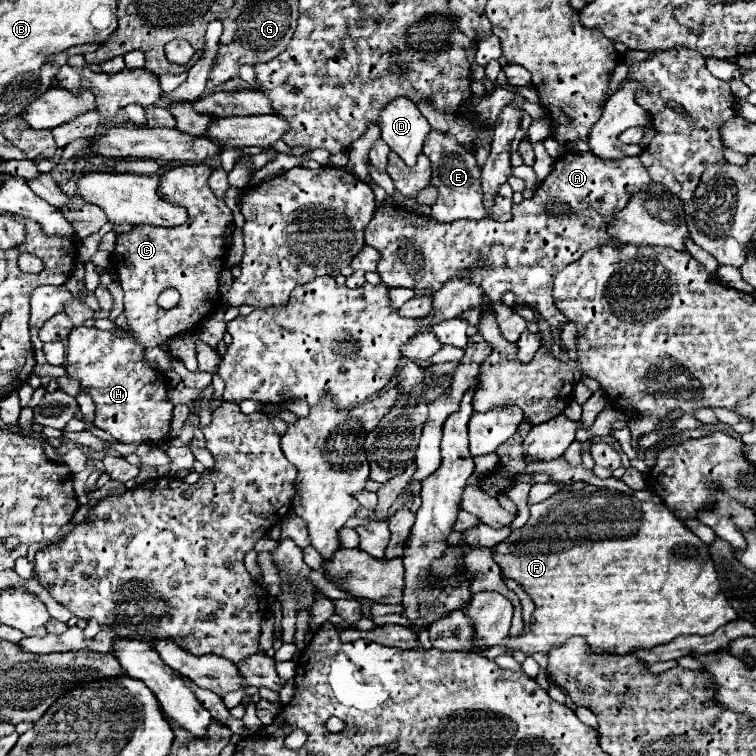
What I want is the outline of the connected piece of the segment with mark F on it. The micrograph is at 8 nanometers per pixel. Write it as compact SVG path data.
M583 486L583 488L575 488L575 490L561 490L559 494L551 496L549 500L541 502L541 504L533 504L531 506L531 516L527 520L527 524L519 530L515 530L507 540L503 540L497 550L493 550L493 560L499 564L501 568L501 576L503 578L511 578L515 580L527 594L529 598L535 602L535 610L531 616L531 624L529 630L521 632L517 638L507 636L499 646L493 648L493 658L507 652L523 652L523 654L535 654L535 652L549 652L555 646L565 644L571 636L583 636L589 644L591 654L617 654L617 656L625 656L631 654L635 650L649 650L661 644L667 644L669 640L685 634L713 634L719 626L725 626L727 622L735 620L737 614L735 610L729 606L729 602L725 600L725 594L719 590L719 582L717 582L717 572L713 566L713 560L709 556L707 544L703 544L681 520L677 520L669 508L665 504L655 504L655 502L641 502L641 500L633 500L633 496L629 494L619 494L607 488L597 488L597 486Z

